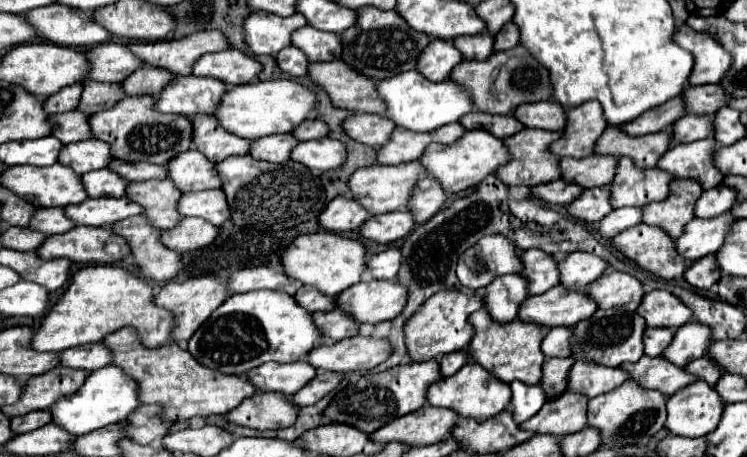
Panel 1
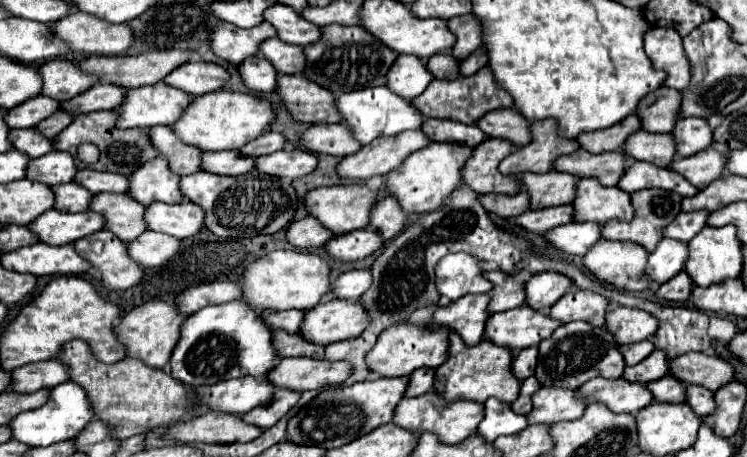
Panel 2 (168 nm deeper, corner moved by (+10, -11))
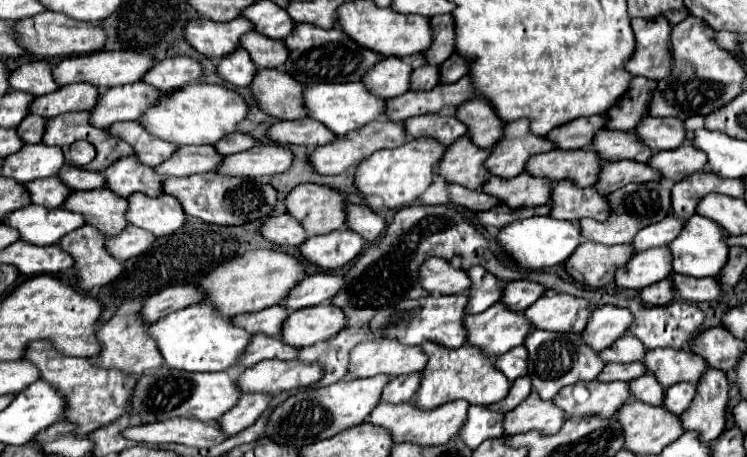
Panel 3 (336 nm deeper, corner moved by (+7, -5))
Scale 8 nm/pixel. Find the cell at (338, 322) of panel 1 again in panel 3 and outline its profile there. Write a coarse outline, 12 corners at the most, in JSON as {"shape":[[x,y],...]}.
{"shape":[[252,336],[236,366],[262,360],[294,360],[296,348],[282,338]]}

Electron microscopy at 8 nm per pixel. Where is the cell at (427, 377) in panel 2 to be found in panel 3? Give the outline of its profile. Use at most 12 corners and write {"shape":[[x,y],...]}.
{"shape":[[420,374],[392,378],[382,390],[386,404],[410,402]]}

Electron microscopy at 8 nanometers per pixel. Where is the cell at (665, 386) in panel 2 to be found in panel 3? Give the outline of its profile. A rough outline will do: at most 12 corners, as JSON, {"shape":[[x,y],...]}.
{"shape":[[652,374],[630,382],[640,402],[660,406],[666,390]]}

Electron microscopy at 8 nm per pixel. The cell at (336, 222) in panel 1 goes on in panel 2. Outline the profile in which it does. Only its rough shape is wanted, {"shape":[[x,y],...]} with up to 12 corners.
{"shape":[[315,216],[287,228],[287,240],[301,250],[319,250],[333,234]]}

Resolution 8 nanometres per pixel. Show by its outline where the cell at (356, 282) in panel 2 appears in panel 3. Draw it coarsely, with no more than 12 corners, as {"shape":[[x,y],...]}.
{"shape":[[312,274],[280,302],[288,310],[328,302],[342,274]]}

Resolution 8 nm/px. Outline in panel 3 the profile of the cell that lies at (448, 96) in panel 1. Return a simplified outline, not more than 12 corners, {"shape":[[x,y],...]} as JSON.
{"shape":[[362,82],[304,88],[308,118],[348,134],[384,116]]}

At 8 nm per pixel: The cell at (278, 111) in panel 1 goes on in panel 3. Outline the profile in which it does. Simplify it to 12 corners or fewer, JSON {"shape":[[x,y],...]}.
{"shape":[[216,84],[160,96],[138,122],[176,146],[216,144],[246,102]]}

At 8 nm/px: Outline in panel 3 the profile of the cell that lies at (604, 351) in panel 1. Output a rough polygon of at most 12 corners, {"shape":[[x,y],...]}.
{"shape":[[534,330],[528,376],[542,400],[604,368],[580,334]]}

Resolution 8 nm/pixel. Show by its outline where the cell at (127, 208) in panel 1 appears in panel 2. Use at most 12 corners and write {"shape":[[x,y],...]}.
{"shape":[[49,210],[29,228],[61,246],[105,228],[105,216]]}

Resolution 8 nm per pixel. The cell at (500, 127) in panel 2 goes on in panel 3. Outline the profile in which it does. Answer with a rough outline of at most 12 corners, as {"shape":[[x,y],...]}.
{"shape":[[482,98],[456,108],[472,144],[490,150],[504,122]]}

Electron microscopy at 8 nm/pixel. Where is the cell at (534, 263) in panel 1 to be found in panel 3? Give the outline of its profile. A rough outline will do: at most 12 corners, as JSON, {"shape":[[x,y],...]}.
{"shape":[[482,266],[466,270],[468,314],[478,314],[502,296],[502,282]]}

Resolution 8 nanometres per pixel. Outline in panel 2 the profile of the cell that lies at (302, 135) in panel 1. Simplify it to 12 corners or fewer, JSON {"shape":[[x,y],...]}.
{"shape":[[265,132],[241,148],[245,156],[263,156],[283,150],[287,138]]}

